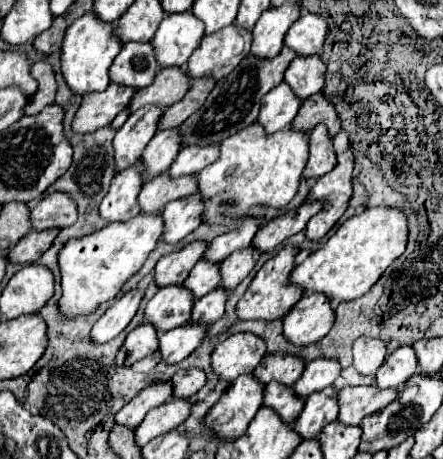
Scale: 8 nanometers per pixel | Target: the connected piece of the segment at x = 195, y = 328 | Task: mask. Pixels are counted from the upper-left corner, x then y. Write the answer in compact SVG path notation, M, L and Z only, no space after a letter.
M187 322L175 330L169 330L159 336L159 352L163 356L163 362L177 364L183 358L187 358L195 348L201 346L205 340L209 326L203 322Z

